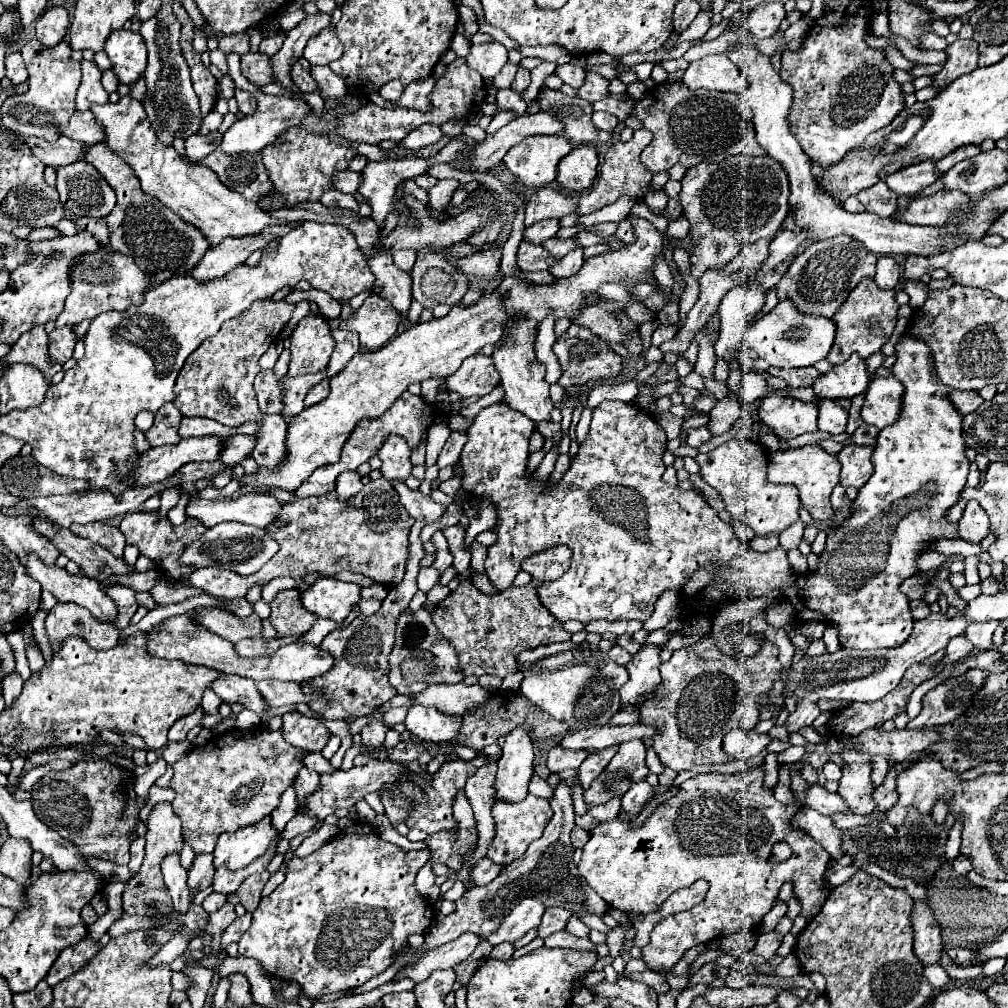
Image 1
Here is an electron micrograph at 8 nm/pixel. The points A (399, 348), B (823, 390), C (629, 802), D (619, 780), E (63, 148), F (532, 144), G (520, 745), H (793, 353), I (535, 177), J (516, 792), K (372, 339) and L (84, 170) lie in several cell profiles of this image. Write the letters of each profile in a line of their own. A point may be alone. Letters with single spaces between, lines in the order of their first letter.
A
B
C
D
E
F I
G J
H
K
L

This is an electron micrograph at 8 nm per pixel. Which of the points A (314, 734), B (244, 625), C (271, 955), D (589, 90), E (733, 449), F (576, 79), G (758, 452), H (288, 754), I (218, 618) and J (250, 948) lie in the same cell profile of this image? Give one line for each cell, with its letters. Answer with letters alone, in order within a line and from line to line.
A
B I
C J
D
E G
F
H

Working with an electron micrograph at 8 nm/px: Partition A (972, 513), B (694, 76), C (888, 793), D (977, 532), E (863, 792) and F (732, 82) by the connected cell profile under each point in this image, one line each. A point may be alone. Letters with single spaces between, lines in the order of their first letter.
A D
B F
C
E

